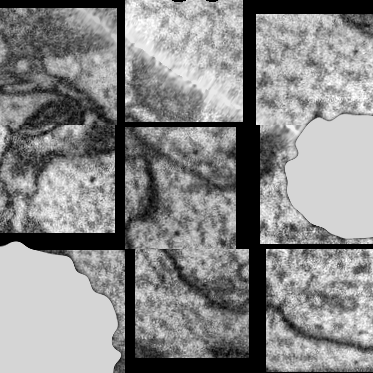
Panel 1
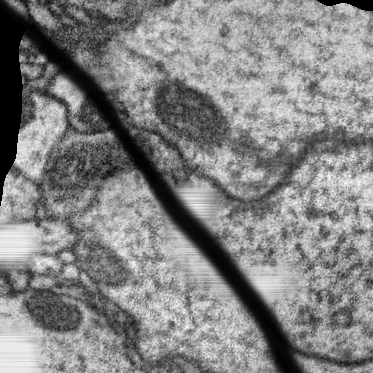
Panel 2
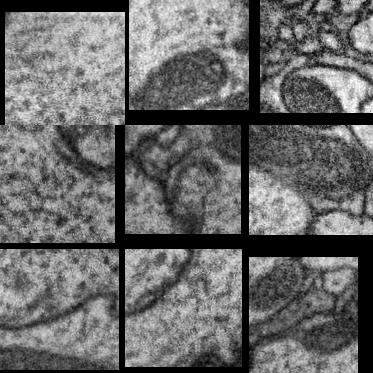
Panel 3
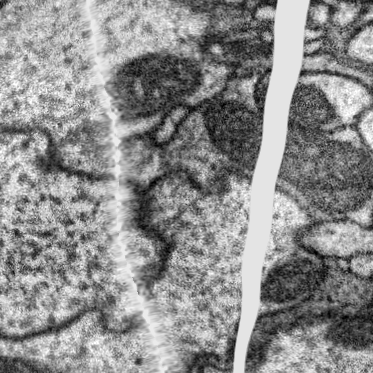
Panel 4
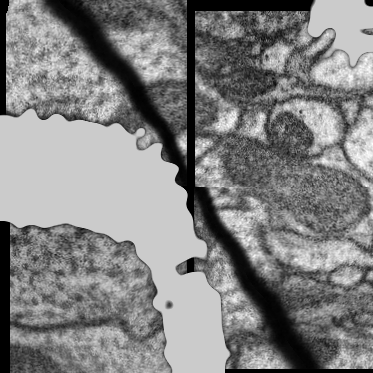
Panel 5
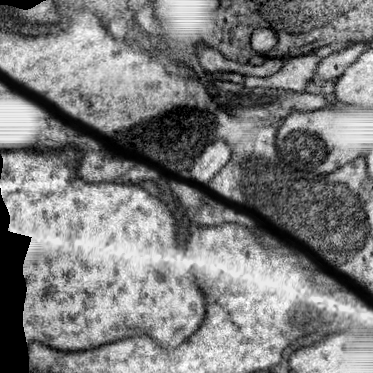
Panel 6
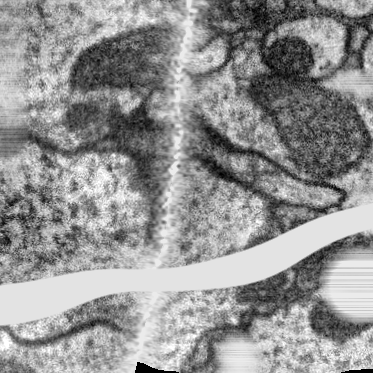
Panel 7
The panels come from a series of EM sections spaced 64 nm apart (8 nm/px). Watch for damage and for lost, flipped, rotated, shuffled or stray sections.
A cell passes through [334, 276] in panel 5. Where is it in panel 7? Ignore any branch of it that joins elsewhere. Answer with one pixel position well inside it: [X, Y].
[343, 138]

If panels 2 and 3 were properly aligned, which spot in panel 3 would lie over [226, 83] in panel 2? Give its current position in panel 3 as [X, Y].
[158, 46]

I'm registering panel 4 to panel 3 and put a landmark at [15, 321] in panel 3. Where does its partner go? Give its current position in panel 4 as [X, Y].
[16, 332]

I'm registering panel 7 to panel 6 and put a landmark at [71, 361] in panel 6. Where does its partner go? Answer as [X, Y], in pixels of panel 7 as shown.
[36, 350]

